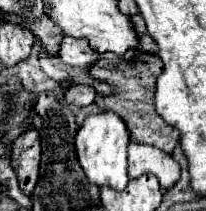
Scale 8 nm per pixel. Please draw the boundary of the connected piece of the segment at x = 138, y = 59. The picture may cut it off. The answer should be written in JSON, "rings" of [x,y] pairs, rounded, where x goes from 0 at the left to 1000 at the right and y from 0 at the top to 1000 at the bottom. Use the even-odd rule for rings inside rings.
{"rings":[[[636,232],[607,261],[558,261],[558,251],[500,251],[481,289],[442,308],[442,355],[519,384],[529,403],[558,412],[558,450],[539,460],[490,460],[471,450],[471,498],[490,517],[539,517],[597,555],[597,573],[626,602],[636,668],[665,678],[723,678],[762,687],[772,706],[801,706],[801,725],[840,725],[850,687],[869,678],[869,621],[830,602],[820,583],[791,573],[791,555],[752,526],[752,393],[762,365],[791,336],[791,289],[762,261],[694,251],[675,232]]]}

